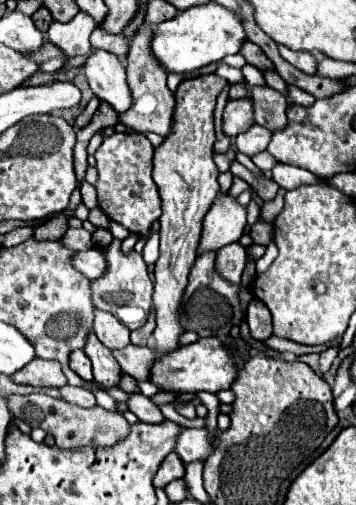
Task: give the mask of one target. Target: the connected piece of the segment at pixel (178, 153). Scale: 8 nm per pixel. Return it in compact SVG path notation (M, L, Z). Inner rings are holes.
M210 73L196 79L186 79L176 91L176 113L174 127L160 147L154 149L154 171L152 177L158 185L162 197L162 217L160 217L160 257L154 267L154 311L156 329L154 351L164 357L180 347L180 335L184 327L178 317L180 301L188 285L188 273L198 257L198 243L202 233L202 219L214 203L220 185L216 181L218 169L214 165L214 119L212 111L216 97L228 85L226 79Z

